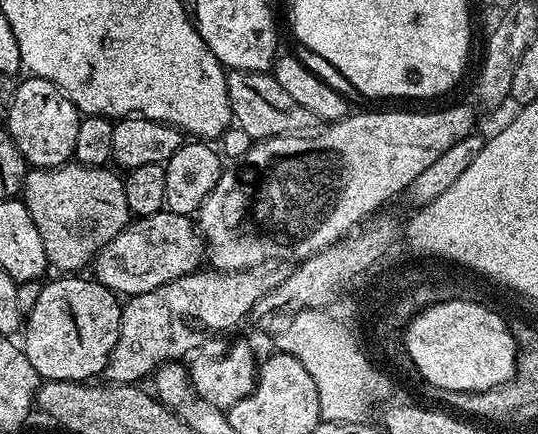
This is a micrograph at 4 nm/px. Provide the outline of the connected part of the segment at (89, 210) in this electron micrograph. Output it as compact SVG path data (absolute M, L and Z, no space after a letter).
M49 166L28 169L21 200L37 224L45 256L59 272L83 272L92 265L100 250L119 235L133 215L125 204L123 178L107 166Z

